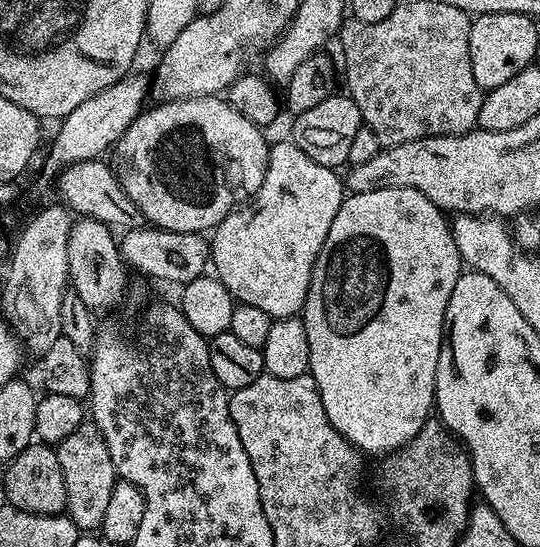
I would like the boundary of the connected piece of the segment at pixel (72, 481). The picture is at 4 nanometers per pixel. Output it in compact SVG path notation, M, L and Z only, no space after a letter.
M85 423L81 427L77 427L77 431L73 431L73 435L68 435L57 446L55 454L57 455L57 463L61 463L61 475L65 475L66 516L71 518L72 523L80 531L98 530L105 519L105 510L107 510L117 480L117 474L113 467L113 455L109 455L109 447L105 443L101 431L94 423Z

